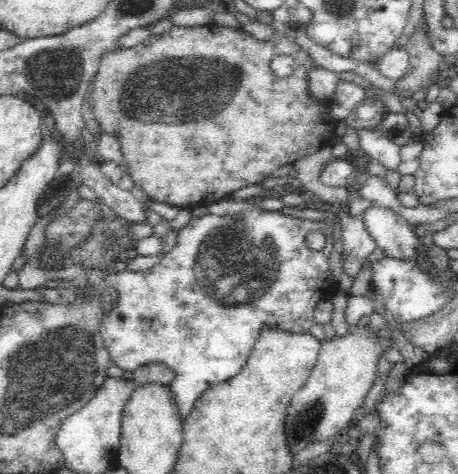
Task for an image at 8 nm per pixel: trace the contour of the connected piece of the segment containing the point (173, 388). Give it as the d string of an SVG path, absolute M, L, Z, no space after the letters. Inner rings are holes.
M261 208L241 212L239 215L226 215L225 217L217 216L213 211L203 217L191 218L184 227L179 229L176 245L165 254L163 259L159 259L157 265L149 269L149 271L141 271L133 273L133 271L123 271L113 273L111 271L103 276L103 286L110 286L119 292L119 301L115 308L105 315L102 323L99 325L99 334L104 342L104 348L110 354L110 360L115 362L114 365L120 367L124 371L132 371L141 367L143 363L161 362L167 365L175 374L173 381L169 383L169 392L175 398L175 404L178 405L179 418L185 421L193 411L194 403L197 398L213 383L227 381L231 376L237 375L241 368L247 363L253 351L253 347L260 337L265 327L273 327L283 331L291 331L298 333L301 331L309 331L309 328L315 324L314 312L315 307L320 300L331 300L333 295L340 293L340 287L337 281L332 279L329 272L329 254L333 247L333 226L329 220L310 221L303 218L295 218L283 215L278 211L267 211ZM319 230L325 236L325 245L319 250L313 250L305 244L305 238L313 231Z

